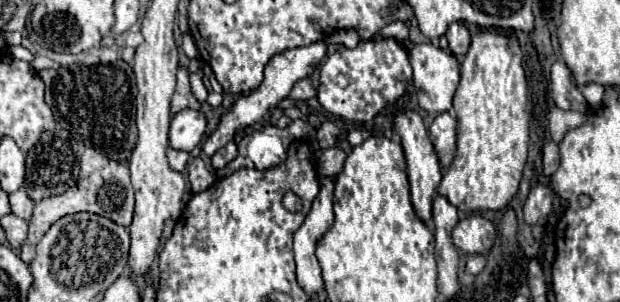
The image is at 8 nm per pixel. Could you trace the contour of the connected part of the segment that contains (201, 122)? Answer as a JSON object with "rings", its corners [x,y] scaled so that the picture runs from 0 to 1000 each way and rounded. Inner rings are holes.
{"rings":[[[290,364],[274,404],[274,483],[306,503],[326,464],[332,430],[332,384],[326,364]]]}

